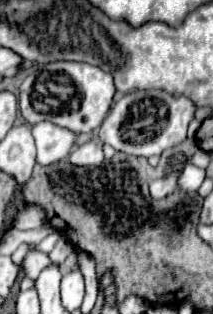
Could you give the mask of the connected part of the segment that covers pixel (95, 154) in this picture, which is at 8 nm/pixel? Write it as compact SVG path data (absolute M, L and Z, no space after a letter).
M87 141L87 143L79 145L77 149L73 149L69 161L71 161L71 165L77 165L77 167L101 165L101 163L103 163L101 143L97 143L97 141Z

